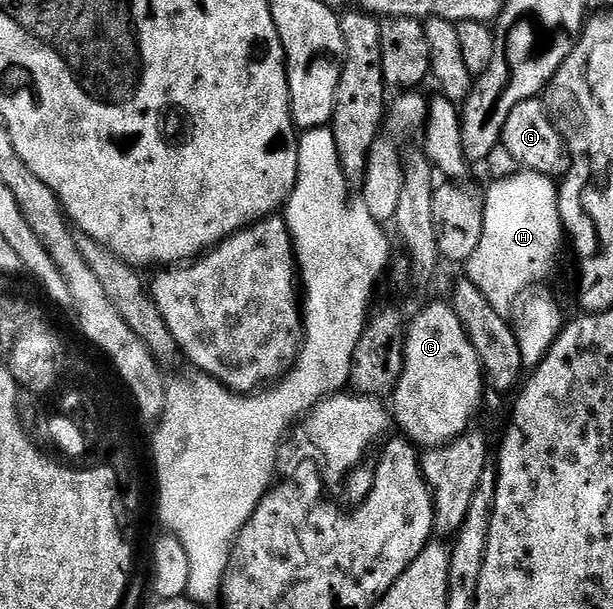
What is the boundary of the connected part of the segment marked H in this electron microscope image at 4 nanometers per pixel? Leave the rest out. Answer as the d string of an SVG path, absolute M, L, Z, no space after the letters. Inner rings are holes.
M522 169L522 170L519 170L517 173L519 175L510 175L507 177L507 179L496 180L495 183L492 184L491 187L487 189L486 195L484 194L484 206L482 208L482 212L484 213L484 233L480 237L480 245L476 245L476 253L472 253L472 257L466 260L464 264L464 270L466 270L464 271L465 278L470 279L472 281L472 285L476 285L476 289L480 289L480 293L484 293L484 297L488 297L488 305L492 305L492 309L496 309L496 313L500 313L501 315L504 315L504 316L509 316L511 314L510 310L512 310L514 306L515 306L514 307L514 310L515 310L515 308L519 306L520 300L523 298L523 296L525 296L527 292L529 292L531 289L534 289L534 288L529 289L529 287L534 287L537 285L537 283L544 282L545 279L548 278L549 275L553 273L554 266L556 266L558 263L558 249L562 245L562 235L564 239L564 220L562 217L562 208L558 202L558 192L560 190L559 184L555 182L555 180L547 177L547 175L541 175L540 173L536 173L535 171L528 171L528 170Z

